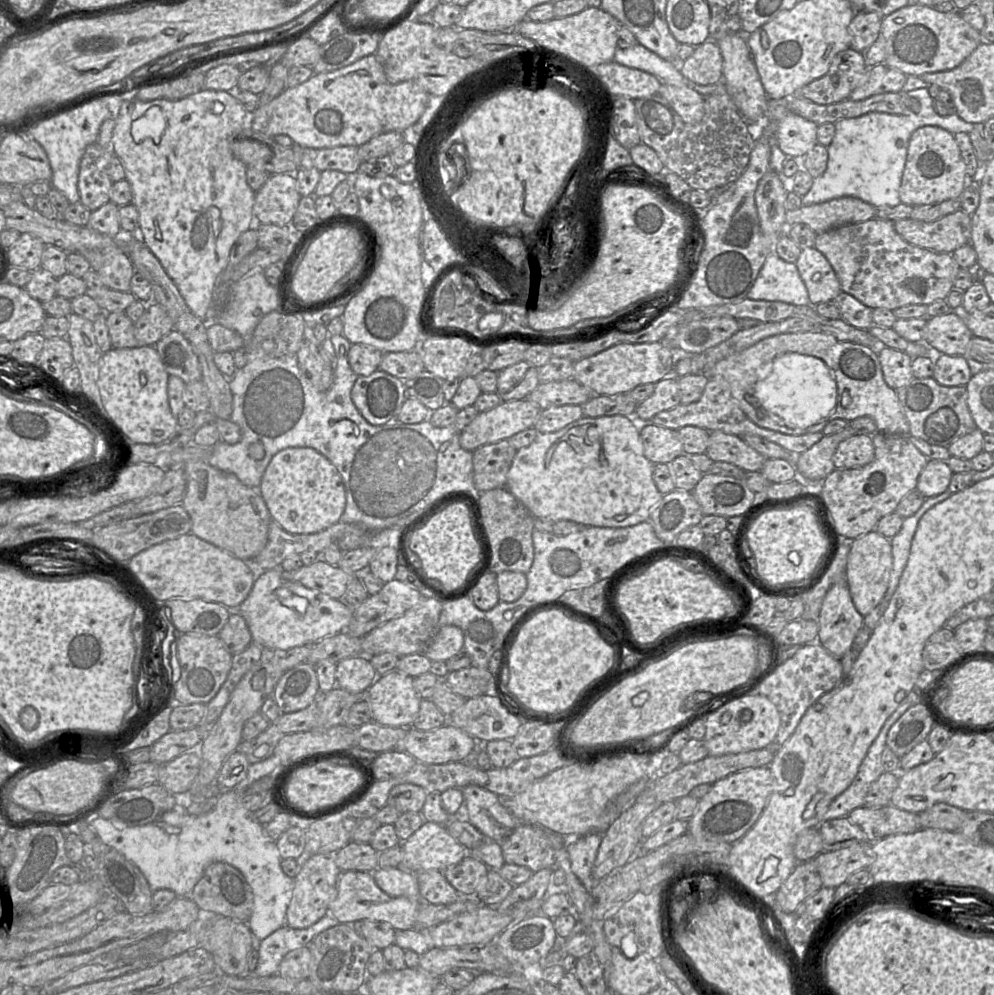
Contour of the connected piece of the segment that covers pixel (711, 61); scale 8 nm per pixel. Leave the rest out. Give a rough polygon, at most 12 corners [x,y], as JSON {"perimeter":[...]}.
{"perimeter":[[717,41],[695,46],[679,63],[690,81],[709,85],[723,77]]}

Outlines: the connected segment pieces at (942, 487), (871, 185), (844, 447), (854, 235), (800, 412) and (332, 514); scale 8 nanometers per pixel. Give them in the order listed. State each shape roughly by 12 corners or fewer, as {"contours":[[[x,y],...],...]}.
{"contours":[[[928,460],[916,489],[925,498],[948,489],[947,461]],[[907,76],[917,114],[840,119],[828,163],[803,205],[852,196],[901,203],[909,140],[923,126],[975,123],[940,116],[930,84]],[[855,434],[839,443],[838,469],[872,462],[872,435]],[[877,217],[818,233],[841,291],[871,309],[944,300],[952,254]],[[787,352],[755,396],[790,428],[829,415],[837,384],[825,362]],[[309,447],[275,454],[258,491],[292,534],[341,521],[338,470]]]}

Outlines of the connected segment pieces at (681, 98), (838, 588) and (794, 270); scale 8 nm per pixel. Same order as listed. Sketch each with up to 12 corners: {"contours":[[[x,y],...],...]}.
{"contours":[[[662,84],[658,93],[687,124],[704,116],[704,97]],[[848,586],[826,593],[816,642],[840,659],[863,617]],[[770,253],[747,295],[810,304],[795,263]]]}

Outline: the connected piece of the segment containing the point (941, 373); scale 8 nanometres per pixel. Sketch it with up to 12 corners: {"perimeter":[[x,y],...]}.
{"perimeter":[[934,354],[933,378],[966,386],[972,377],[965,356]]}

